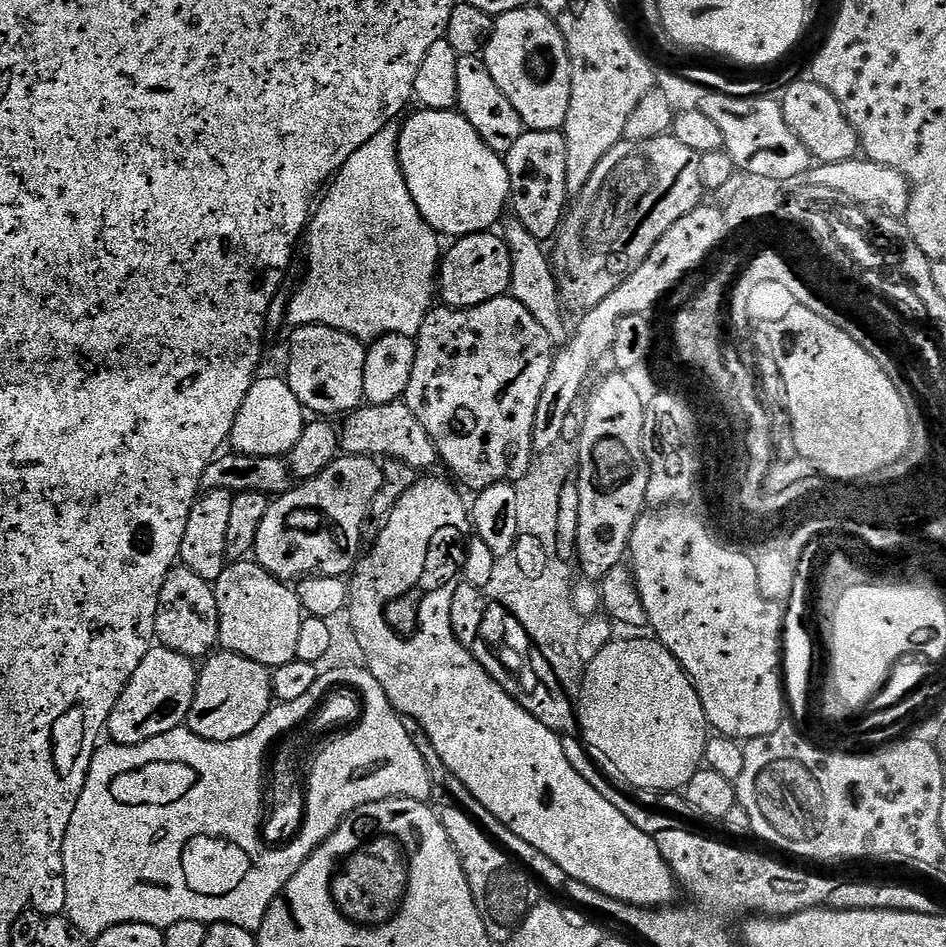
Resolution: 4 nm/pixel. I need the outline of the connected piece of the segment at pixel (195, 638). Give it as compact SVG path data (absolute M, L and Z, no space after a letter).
M173 568L160 591L160 605L156 615L156 640L163 647L183 656L207 657L220 642L215 587L209 581L198 578L198 574L194 574L189 568Z

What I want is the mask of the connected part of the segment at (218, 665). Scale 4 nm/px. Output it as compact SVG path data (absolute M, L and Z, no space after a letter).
M223 650L213 651L203 664L196 678L196 693L186 727L210 742L230 742L250 734L274 707L271 671L258 662L250 662L250 658Z

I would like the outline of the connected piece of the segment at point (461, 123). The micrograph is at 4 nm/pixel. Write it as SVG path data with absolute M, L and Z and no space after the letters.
M416 110L400 128L398 158L414 206L441 237L472 236L501 223L500 215L510 204L510 174L503 155L490 150L459 111Z

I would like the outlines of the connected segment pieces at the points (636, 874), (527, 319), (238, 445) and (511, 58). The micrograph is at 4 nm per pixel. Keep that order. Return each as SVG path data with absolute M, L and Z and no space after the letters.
M436 474L421 475L402 494L401 500L397 502L383 521L384 529L377 534L376 545L369 552L367 549L359 557L358 563L350 576L346 620L353 631L356 632L368 672L378 682L378 686L382 686L382 690L386 690L386 698L395 706L401 717L407 718L409 721L416 720L417 726L424 731L425 738L432 743L437 758L444 763L445 770L481 804L479 807L493 815L502 826L508 827L522 842L529 843L534 849L541 851L542 854L550 858L550 861L557 863L568 875L569 880L582 882L586 886L614 898L620 904L632 904L636 908L659 910L671 905L675 901L672 899L676 896L676 888L678 892L678 881L672 875L668 863L662 858L655 839L634 826L634 823L628 820L626 814L622 814L618 810L618 806L614 806L613 803L608 802L606 798L598 794L598 791L586 782L582 774L578 774L573 766L570 766L570 761L566 758L565 751L562 750L561 733L542 726L542 722L538 722L538 718L534 718L534 714L526 711L503 686L494 682L494 678L490 678L488 671L472 655L469 645L458 642L458 638L450 626L450 602L454 602L454 590L458 590L458 586L462 583L466 537L473 531L473 527L469 505L466 500L464 504L463 498L460 497L461 489L451 479L448 479L449 481L443 480L440 476L432 475Z
M510 294L473 308L436 306L429 311L414 339L414 370L402 402L410 414L418 418L422 430L430 434L442 464L465 489L472 488L473 493L495 484L521 480L532 467L532 435L538 401L542 398L546 378L550 378L554 355L552 339L538 326L534 314Z
M283 375L263 376L252 381L248 396L242 402L242 410L238 410L238 416L234 418L230 448L233 453L242 456L283 457L294 450L298 438L302 438L306 409L298 402Z
M539 6L504 12L495 17L495 21L492 37L483 54L486 66L490 66L490 75L493 76L494 82L498 82L502 94L510 98L510 103L514 105L514 110L518 110L518 118L522 118L527 131L561 131L566 122L566 110L570 110L572 85L572 63L562 30L558 30L556 23Z

